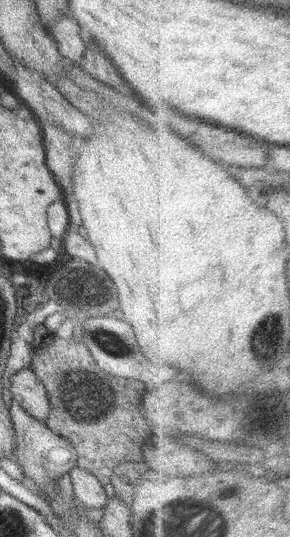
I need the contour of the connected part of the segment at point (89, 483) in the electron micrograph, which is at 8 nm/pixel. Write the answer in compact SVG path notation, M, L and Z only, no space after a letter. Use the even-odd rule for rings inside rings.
M75 467L70 473L73 484L73 494L86 508L103 508L109 498L104 485L94 474Z

